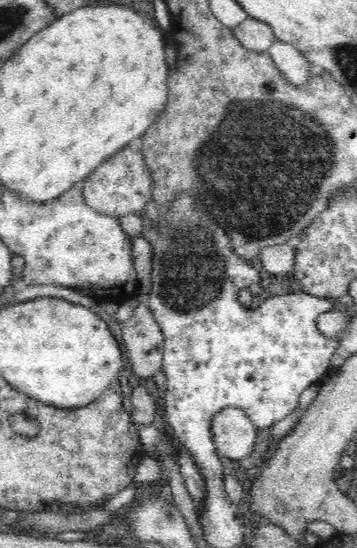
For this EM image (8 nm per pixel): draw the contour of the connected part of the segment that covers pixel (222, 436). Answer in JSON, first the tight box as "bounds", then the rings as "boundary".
{"bounds":[211,407,258,464],"boundary":[[[227,407],[221,411],[211,428],[217,454],[243,464],[251,463],[257,433],[258,428],[240,407]]]}

